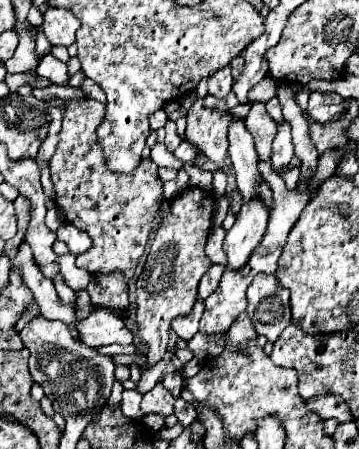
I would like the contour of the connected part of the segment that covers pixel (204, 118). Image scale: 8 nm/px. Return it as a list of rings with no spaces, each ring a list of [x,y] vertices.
[[[208,78],[200,81],[200,86],[196,90],[197,100],[186,114],[188,124],[184,138],[192,142],[208,160],[220,166],[228,156],[226,128],[234,118],[226,112],[210,110],[204,106],[204,98],[208,94],[207,82]]]

